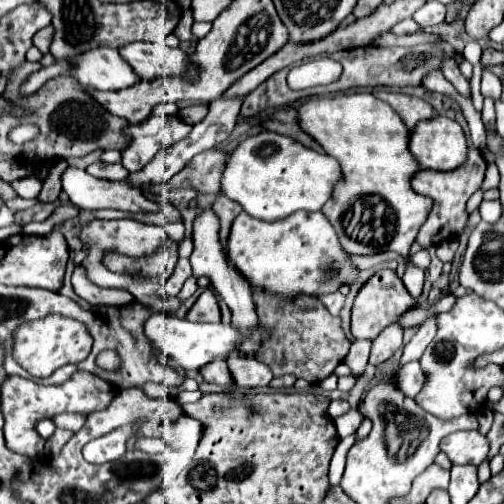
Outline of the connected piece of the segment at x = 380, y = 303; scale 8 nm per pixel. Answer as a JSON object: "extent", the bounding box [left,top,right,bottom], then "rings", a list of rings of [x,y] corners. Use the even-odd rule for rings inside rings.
{"extent":[350,269,414,339],"rings":[[[380,269],[376,271],[358,291],[354,305],[352,305],[352,317],[350,317],[350,333],[354,339],[376,339],[388,325],[396,323],[396,319],[414,305],[410,293],[406,291],[402,279],[392,269]]]}

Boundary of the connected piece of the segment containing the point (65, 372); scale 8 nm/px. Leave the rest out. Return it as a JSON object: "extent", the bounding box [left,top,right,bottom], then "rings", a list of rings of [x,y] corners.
{"extent":[38,367,76,385],"rings":[[[76,367],[74,369],[58,369],[50,377],[46,377],[46,379],[38,379],[38,383],[42,383],[42,385],[58,385],[58,383],[68,381],[74,371],[76,371]]]}

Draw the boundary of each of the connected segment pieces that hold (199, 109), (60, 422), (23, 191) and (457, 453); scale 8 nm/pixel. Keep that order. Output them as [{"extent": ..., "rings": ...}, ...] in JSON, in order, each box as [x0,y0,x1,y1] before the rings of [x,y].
[{"extent":[180,105,208,125],"rings":[[[192,105],[192,107],[182,109],[182,111],[180,111],[180,117],[182,117],[186,123],[194,125],[194,123],[198,123],[206,113],[208,113],[208,111],[206,111],[206,105]]]},{"extent":[52,413,86,431],"rings":[[[60,413],[60,415],[52,417],[52,421],[60,429],[74,429],[74,431],[78,431],[84,425],[86,415],[82,415],[82,413]]]},{"extent":[12,175,42,199],"rings":[[[30,175],[30,177],[22,179],[22,181],[14,181],[12,187],[14,187],[16,193],[18,193],[20,197],[24,197],[24,199],[38,199],[38,193],[40,193],[40,189],[42,189],[42,183],[40,183],[34,175]]]},{"extent":[440,431,488,465],"rings":[[[458,431],[442,439],[440,451],[446,453],[454,465],[480,465],[488,455],[488,439],[478,431]]]}]

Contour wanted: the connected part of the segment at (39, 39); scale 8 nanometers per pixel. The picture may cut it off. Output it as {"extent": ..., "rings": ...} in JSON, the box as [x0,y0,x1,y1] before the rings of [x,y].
{"extent":[34,25,54,53],"rings":[[[48,25],[46,29],[42,29],[42,31],[38,31],[38,33],[34,35],[34,45],[36,45],[42,53],[48,53],[50,43],[52,43],[52,37],[54,37],[54,27]]]}

